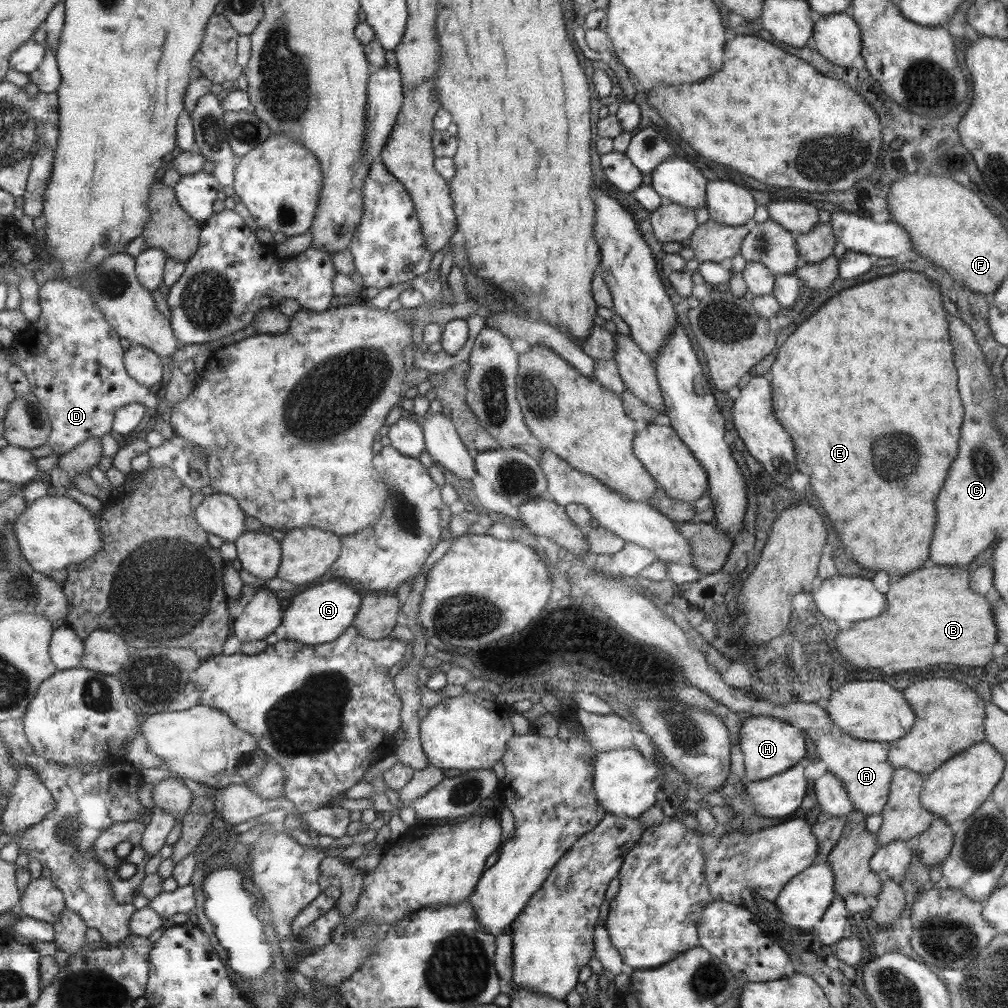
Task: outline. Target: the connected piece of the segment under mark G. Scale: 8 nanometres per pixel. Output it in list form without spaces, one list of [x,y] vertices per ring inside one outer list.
[[[323,582],[315,588],[296,594],[283,611],[280,625],[283,625],[287,639],[306,645],[330,643],[342,635],[347,627],[352,626],[360,604],[362,598],[351,586],[343,582]]]

